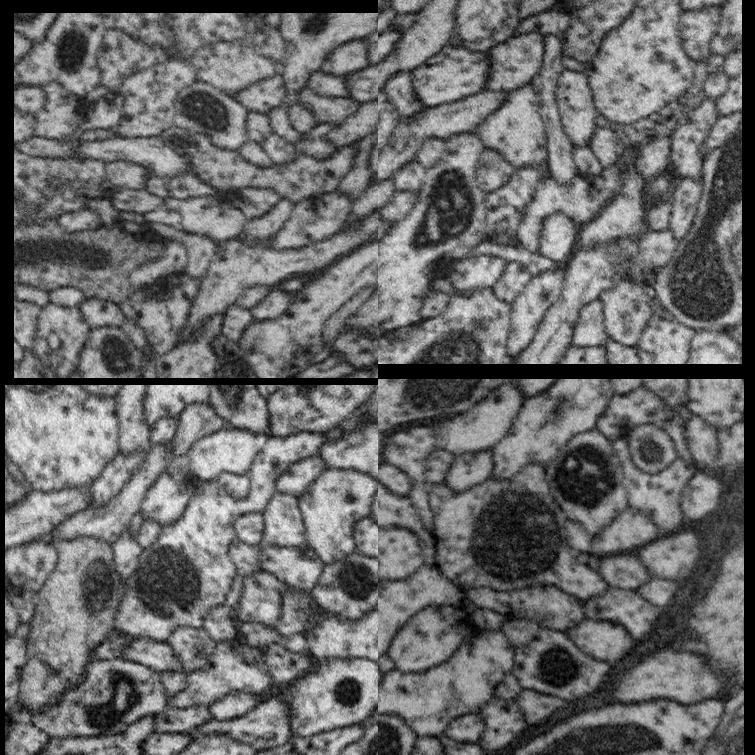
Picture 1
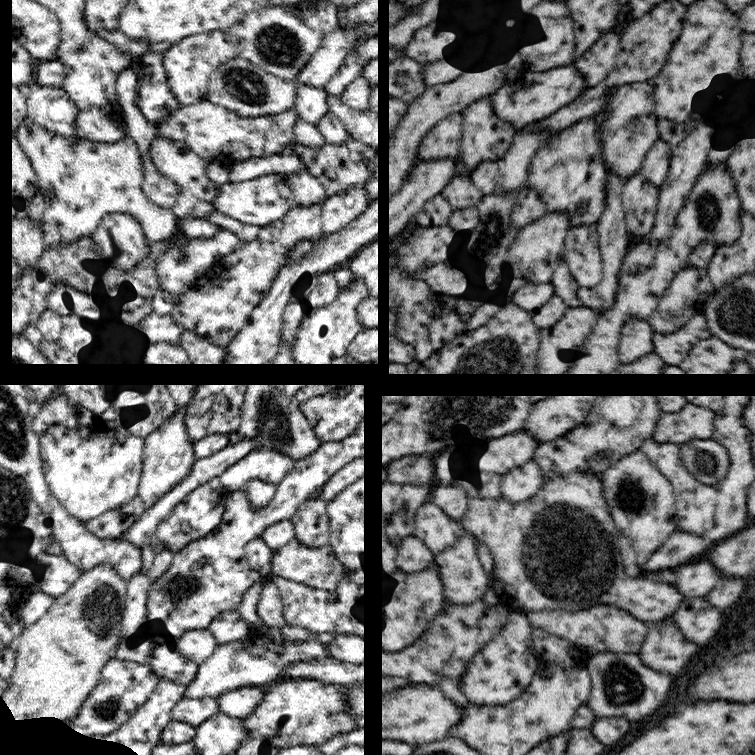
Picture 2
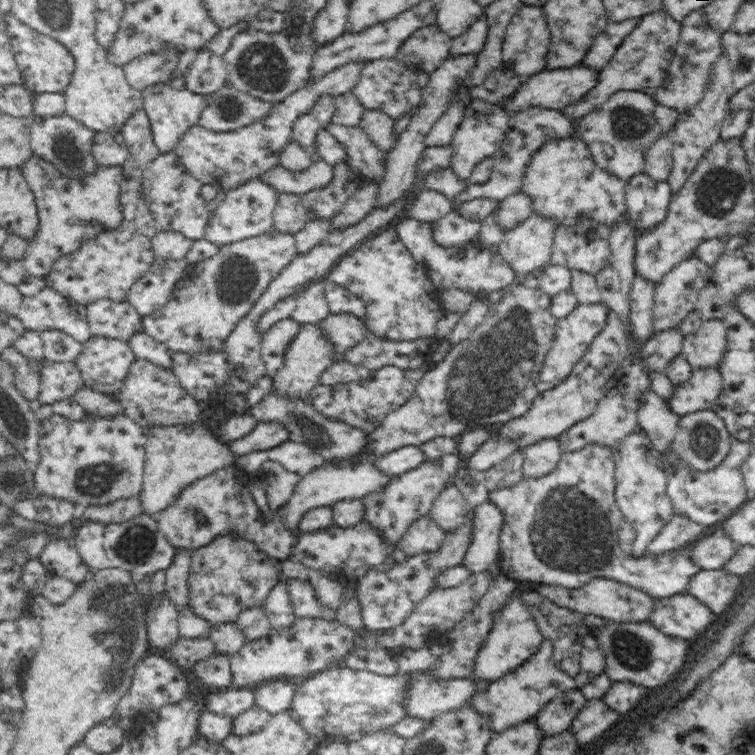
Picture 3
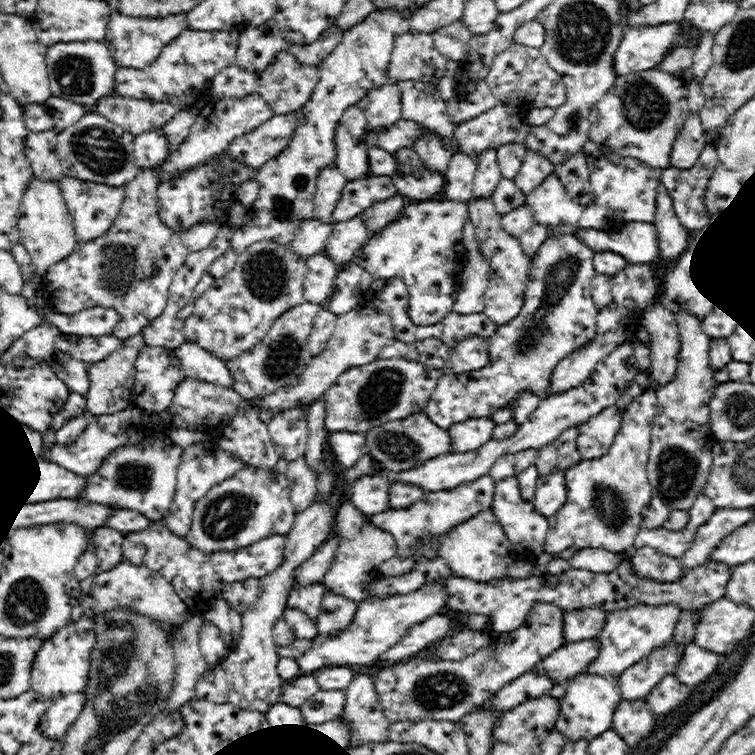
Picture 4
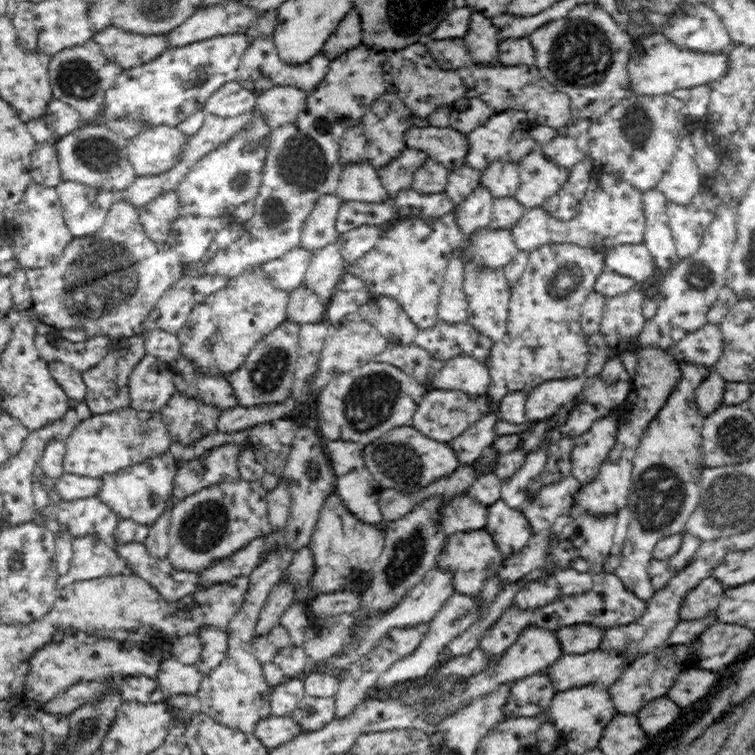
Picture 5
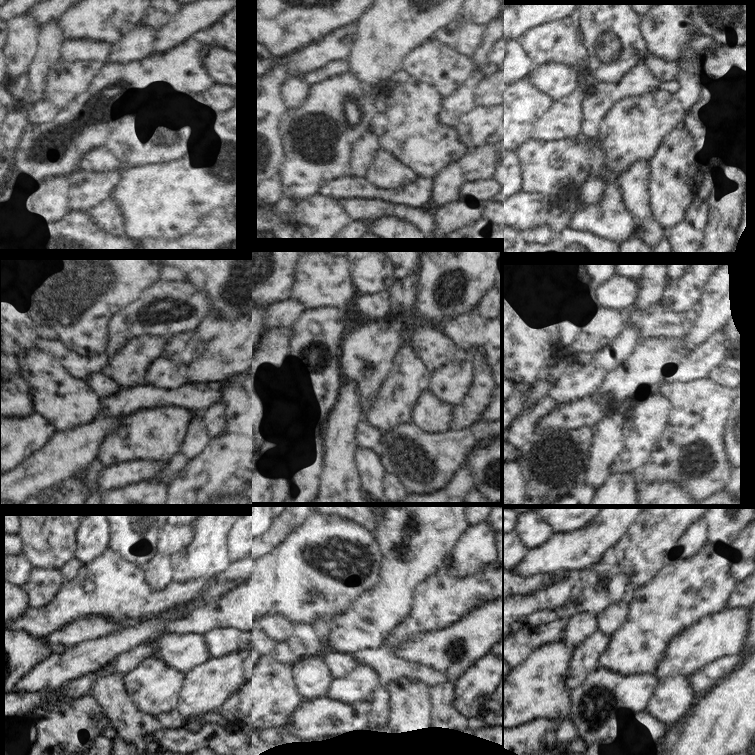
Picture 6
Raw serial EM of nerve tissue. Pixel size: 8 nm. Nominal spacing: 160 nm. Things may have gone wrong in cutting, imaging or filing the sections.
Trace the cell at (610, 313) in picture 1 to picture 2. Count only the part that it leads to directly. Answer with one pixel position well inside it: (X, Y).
(672, 348)

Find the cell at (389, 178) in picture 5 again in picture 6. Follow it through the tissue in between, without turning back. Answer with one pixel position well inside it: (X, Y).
(462, 102)

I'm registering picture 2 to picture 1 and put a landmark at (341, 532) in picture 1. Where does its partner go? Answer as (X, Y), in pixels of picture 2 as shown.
(354, 540)

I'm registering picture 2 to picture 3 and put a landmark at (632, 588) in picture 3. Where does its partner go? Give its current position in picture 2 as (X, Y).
(636, 612)

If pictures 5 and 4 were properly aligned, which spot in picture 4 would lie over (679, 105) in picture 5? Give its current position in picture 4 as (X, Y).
(686, 80)

